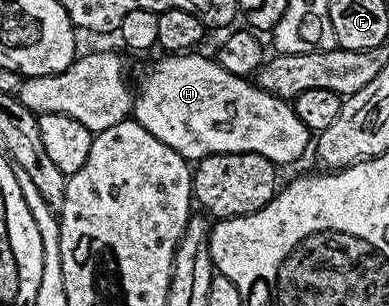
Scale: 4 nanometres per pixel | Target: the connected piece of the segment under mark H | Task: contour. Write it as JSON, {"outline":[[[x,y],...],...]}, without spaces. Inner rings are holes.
{"outline":[[[185,52],[182,54],[169,54],[165,59],[159,61],[149,72],[147,79],[141,84],[141,90],[137,90],[134,95],[133,108],[131,111],[134,121],[138,122],[141,127],[151,132],[151,136],[155,136],[159,140],[163,140],[163,144],[167,144],[167,148],[175,148],[175,152],[179,152],[186,160],[200,160],[211,156],[212,154],[258,154],[259,156],[267,156],[267,160],[271,160],[278,167],[284,168],[288,162],[297,162],[305,154],[305,149],[310,149],[311,132],[292,108],[292,105],[284,98],[277,98],[271,93],[267,93],[256,83],[246,78],[235,76],[234,73],[227,72],[214,57],[203,56],[197,54],[201,52]]]}

